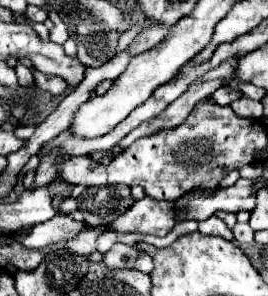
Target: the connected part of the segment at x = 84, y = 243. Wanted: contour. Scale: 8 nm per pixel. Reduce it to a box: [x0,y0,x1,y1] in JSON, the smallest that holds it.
[65,232,97,256]

